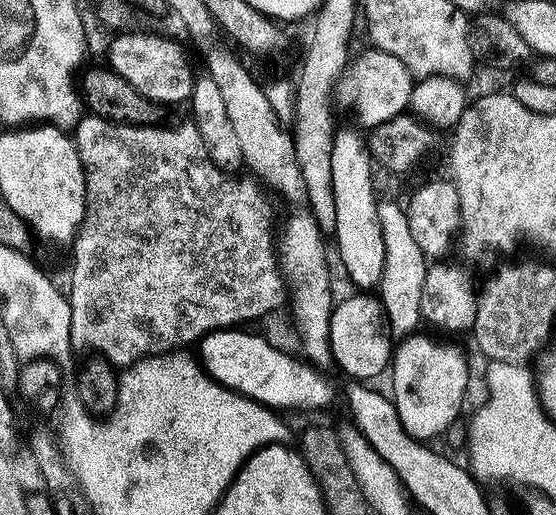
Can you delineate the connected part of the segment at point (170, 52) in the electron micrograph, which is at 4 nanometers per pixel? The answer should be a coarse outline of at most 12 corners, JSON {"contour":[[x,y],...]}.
{"contour":[[122,34],[109,67],[153,104],[193,98],[178,44]]}

